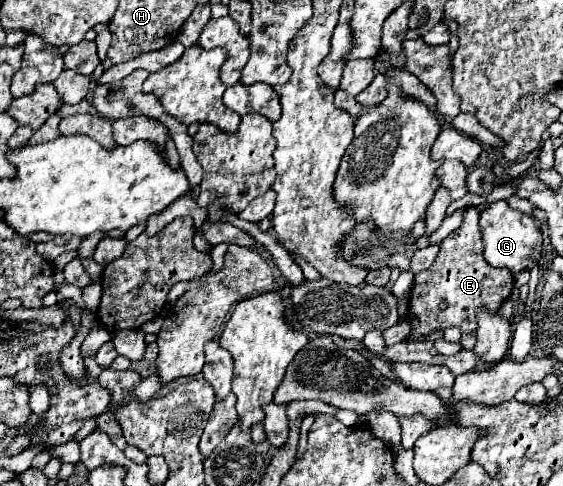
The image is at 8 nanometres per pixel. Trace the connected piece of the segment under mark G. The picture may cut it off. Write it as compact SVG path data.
M506 200L492 202L480 216L482 236L484 236L484 258L494 268L508 268L512 274L532 270L536 260L536 250L542 244L542 232L528 214L512 210Z

